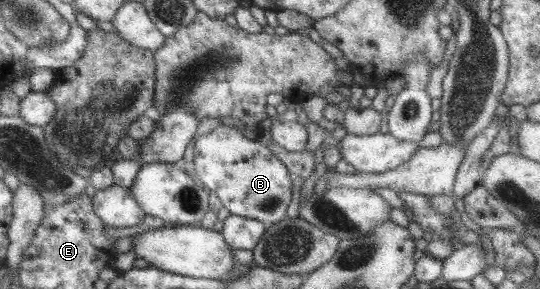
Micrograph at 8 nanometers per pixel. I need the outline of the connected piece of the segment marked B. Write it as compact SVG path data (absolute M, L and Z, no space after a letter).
M220 124L207 134L194 139L190 154L198 179L214 192L230 213L259 219L271 225L286 217L286 207L292 197L290 177L286 167L270 153L268 146L248 139L242 130Z

